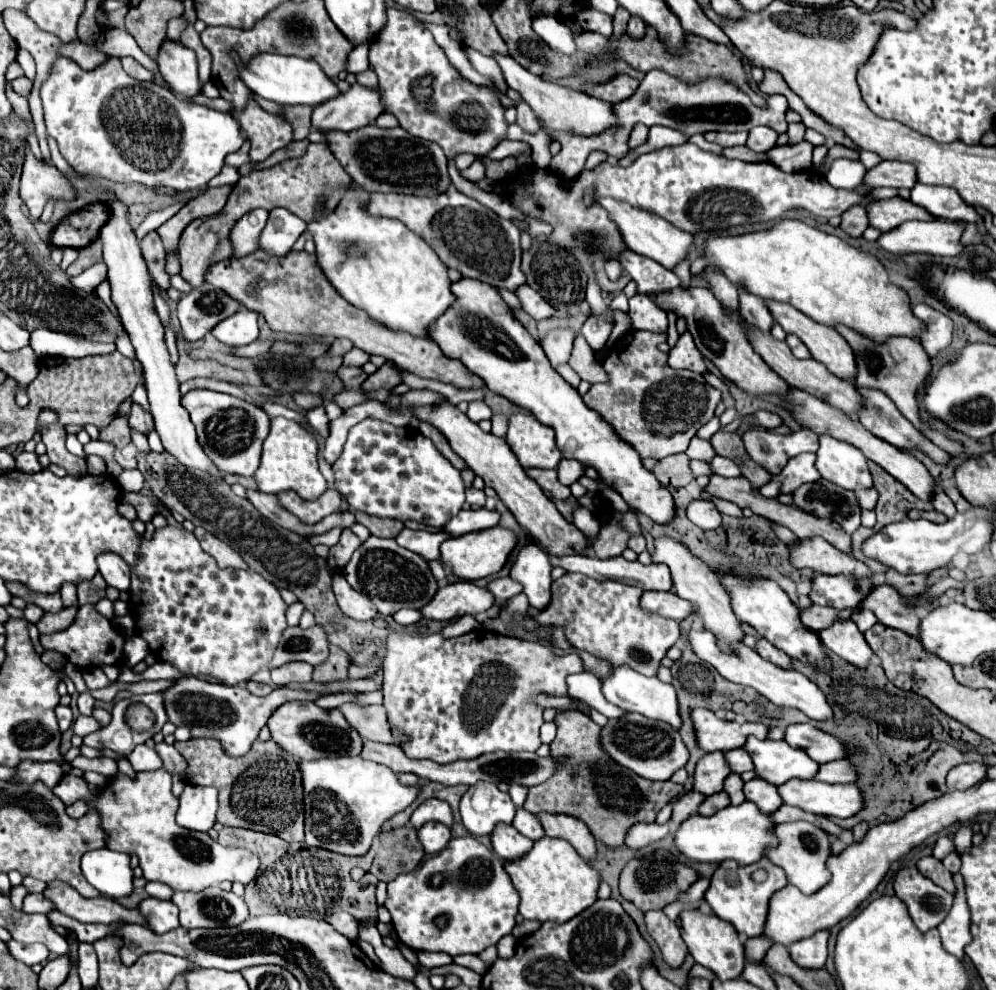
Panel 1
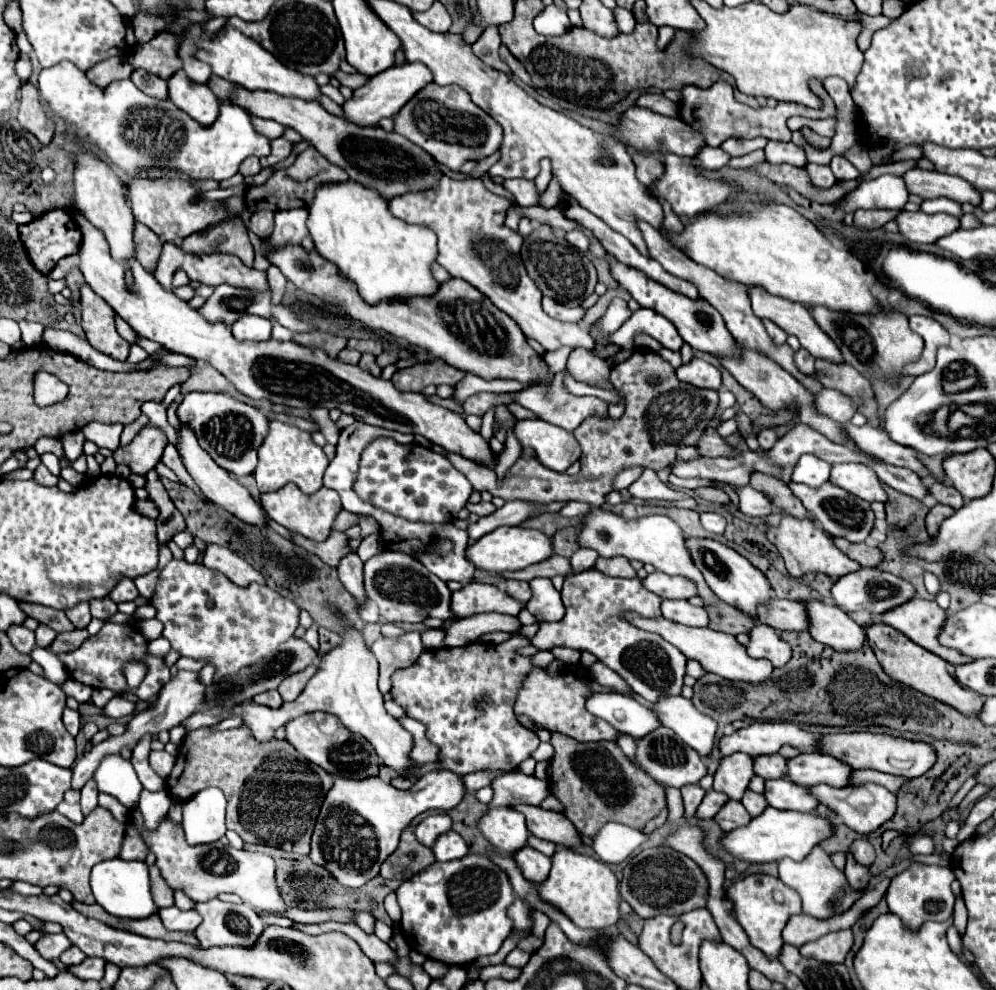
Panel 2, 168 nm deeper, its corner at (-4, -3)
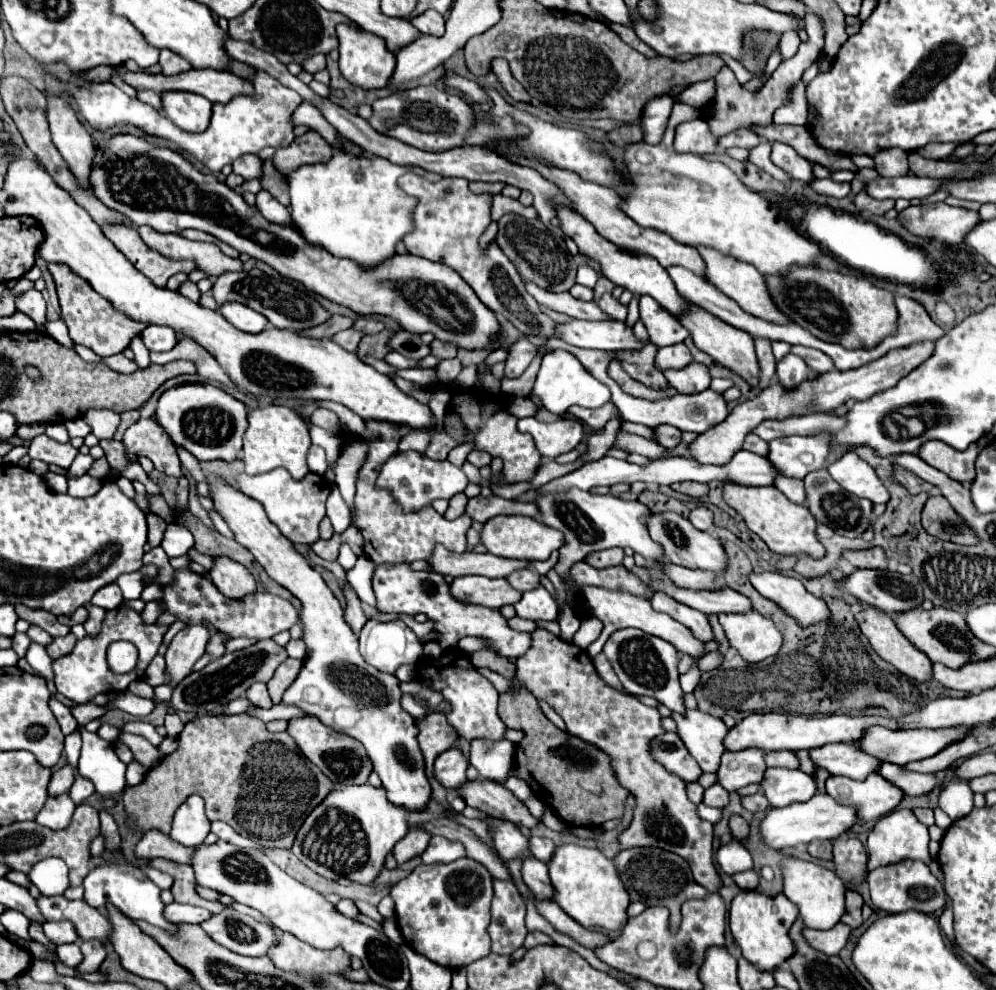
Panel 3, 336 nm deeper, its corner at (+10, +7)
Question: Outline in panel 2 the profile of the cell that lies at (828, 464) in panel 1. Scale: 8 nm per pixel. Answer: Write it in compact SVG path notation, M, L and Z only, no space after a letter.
M858 462L832 464L830 482L866 502L874 500L886 502L886 492L882 490L876 472L868 464L858 464Z

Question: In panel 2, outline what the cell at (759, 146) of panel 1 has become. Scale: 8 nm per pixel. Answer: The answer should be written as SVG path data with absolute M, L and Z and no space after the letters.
M768 140L766 148L766 160L772 164L792 164L792 166L804 166L806 164L806 156L804 150L800 146L796 146L794 142L778 142L778 140Z

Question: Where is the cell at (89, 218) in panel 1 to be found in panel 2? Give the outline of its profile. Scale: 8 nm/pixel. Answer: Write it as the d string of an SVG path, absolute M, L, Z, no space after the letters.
M60 208L60 210L50 210L46 212L44 216L32 220L30 224L24 224L18 228L20 230L20 236L22 236L22 242L30 254L30 260L34 262L34 266L42 272L42 274L48 274L56 262L64 256L70 256L70 254L76 254L78 248L80 248L80 242L82 242L82 232L76 224L76 220L72 218L72 212L66 210L66 208Z

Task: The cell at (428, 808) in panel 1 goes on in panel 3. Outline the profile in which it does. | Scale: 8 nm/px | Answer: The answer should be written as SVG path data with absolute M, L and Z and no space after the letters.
M410 830L396 846L394 846L394 858L398 864L404 864L416 856L420 856L430 842L430 834L422 830Z

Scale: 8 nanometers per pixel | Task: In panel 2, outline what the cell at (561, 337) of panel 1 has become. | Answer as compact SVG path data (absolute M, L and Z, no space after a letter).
M444 176L438 190L426 192L408 192L396 196L388 202L390 212L396 218L402 218L410 224L422 224L436 232L438 236L438 264L442 264L454 278L462 278L488 296L494 306L506 312L522 328L528 338L534 338L542 344L546 352L554 352L562 346L582 346L592 350L594 340L588 330L578 324L564 324L552 320L544 314L540 300L542 292L526 274L526 268L520 258L522 236L504 226L504 214L510 208L510 200L492 194L484 188L482 180L454 180Z

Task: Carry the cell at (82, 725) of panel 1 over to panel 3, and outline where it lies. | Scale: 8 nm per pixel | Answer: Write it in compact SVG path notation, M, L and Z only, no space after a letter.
M128 722L126 726L124 726L124 732L132 732L132 734L138 734L138 736L144 736L146 740L150 740L154 746L160 746L162 744L162 736L156 732L156 728L152 726L152 724L148 724L148 722Z

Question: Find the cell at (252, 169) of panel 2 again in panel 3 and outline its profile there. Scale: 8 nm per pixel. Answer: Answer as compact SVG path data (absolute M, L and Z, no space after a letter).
M254 154L240 156L232 166L234 166L234 172L240 174L244 180L254 180L262 176L262 160Z

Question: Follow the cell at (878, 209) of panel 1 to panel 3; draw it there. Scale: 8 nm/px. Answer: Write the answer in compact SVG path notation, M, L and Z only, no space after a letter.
M944 202L910 206L898 218L908 230L912 230L912 234L936 238L946 244L962 244L964 234L968 234L968 230L980 222L978 212L954 208Z

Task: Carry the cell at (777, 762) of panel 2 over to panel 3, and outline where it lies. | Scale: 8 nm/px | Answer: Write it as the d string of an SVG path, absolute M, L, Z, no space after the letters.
M768 752L766 764L768 766L782 766L782 768L800 768L800 760L792 752Z

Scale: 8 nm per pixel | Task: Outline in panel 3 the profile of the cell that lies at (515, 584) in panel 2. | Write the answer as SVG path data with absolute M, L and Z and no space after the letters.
M524 568L524 570L516 570L508 576L508 582L520 590L520 592L526 592L526 590L532 590L532 588L538 588L540 586L540 576L530 570L530 568Z

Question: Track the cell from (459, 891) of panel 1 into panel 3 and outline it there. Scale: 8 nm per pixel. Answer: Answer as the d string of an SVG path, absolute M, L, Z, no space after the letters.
M460 858L450 864L421 864L408 878L404 878L392 888L390 896L396 904L396 918L406 944L412 946L412 950L416 950L418 954L426 956L428 960L446 966L450 970L458 970L490 954L488 924L490 924L490 900L492 900L492 876L480 862Z

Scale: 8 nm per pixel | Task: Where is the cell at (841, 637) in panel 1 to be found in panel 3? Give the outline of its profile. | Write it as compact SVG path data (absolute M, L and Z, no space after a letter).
M752 572L750 582L764 598L776 602L802 626L810 626L830 618L826 602L812 596L796 578L778 572L760 572L760 574Z

